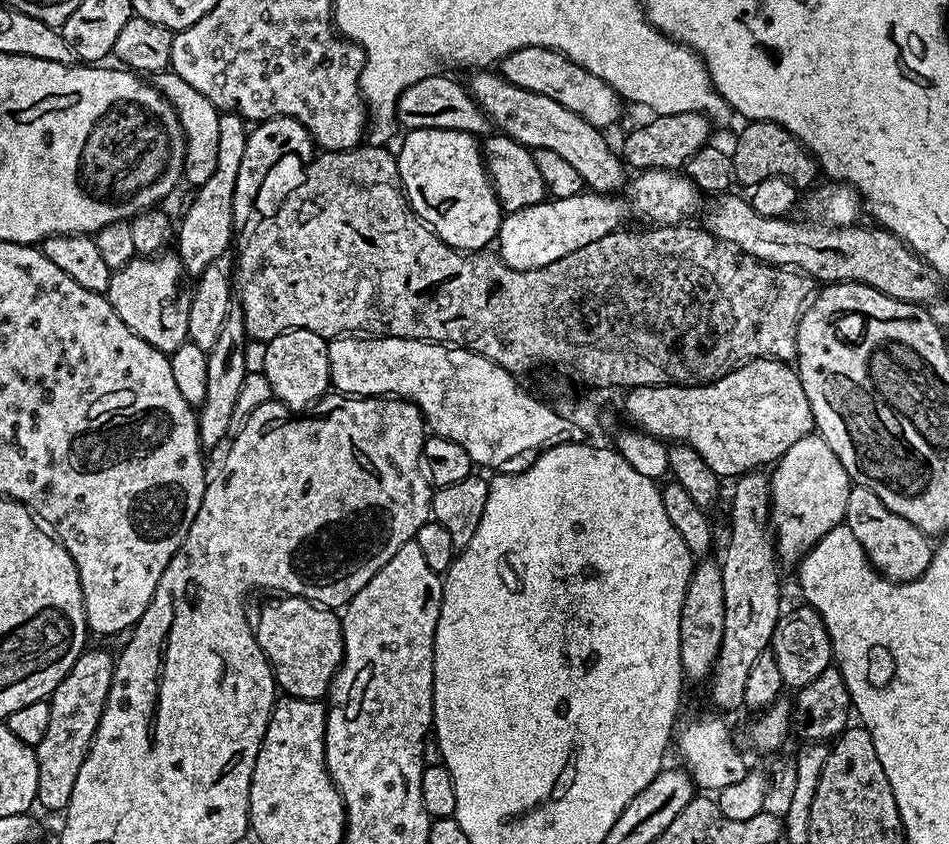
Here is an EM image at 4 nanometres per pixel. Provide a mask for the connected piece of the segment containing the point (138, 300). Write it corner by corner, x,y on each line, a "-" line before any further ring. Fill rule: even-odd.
157,254
151,258
137,258
126,266
115,269
106,293
110,306
130,326
142,342
150,342
159,352
171,354
178,346
189,343
189,297
180,289
182,265
179,255

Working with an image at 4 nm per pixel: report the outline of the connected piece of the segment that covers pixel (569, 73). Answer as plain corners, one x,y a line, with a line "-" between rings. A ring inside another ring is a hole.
522,46
506,54
498,62
498,71
508,85
513,84
534,94
546,94
546,98
554,98
554,102
566,106
566,110
574,110
574,114
590,122
590,126
608,130
611,124
620,120
620,95
602,78
590,74
590,70
578,66
569,56
564,56
552,48

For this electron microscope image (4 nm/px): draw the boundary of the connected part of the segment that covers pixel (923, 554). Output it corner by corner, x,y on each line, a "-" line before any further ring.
861,484
852,487
850,498
846,498
844,523
854,530
854,538
858,538
865,557
883,577
897,582
917,580
926,566
930,566
933,541
922,530
918,530
914,522
906,522
902,514
894,514
894,510
886,507
882,498
874,494
874,490

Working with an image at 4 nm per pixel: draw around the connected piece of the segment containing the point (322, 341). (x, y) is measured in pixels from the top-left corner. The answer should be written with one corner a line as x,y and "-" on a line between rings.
290,328
267,341
264,348
264,377
270,382
275,399
284,405
285,409
300,414
312,403
319,401
329,391
330,366
327,360
329,341
325,337
314,334
310,330

